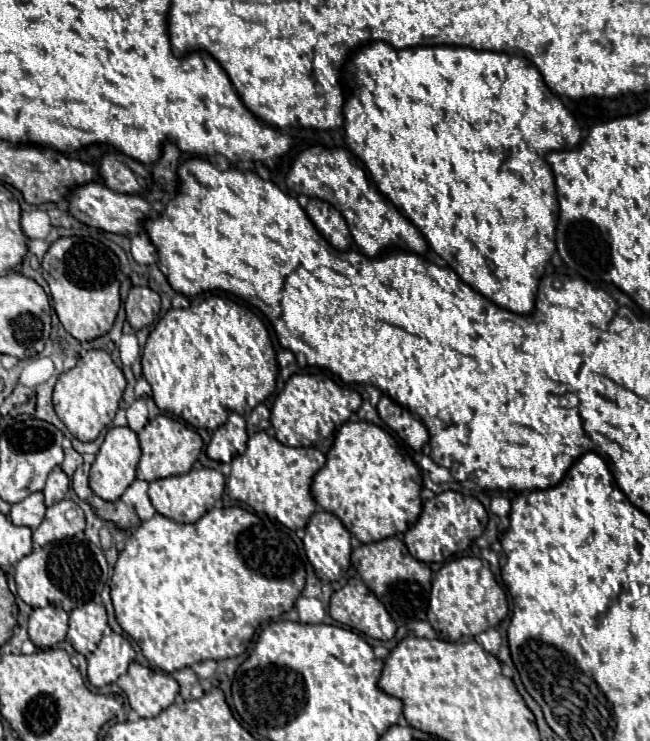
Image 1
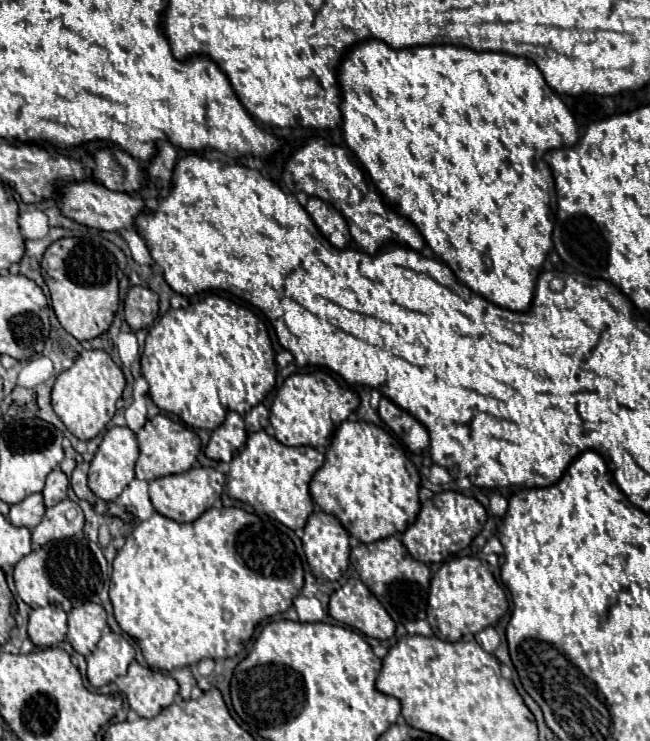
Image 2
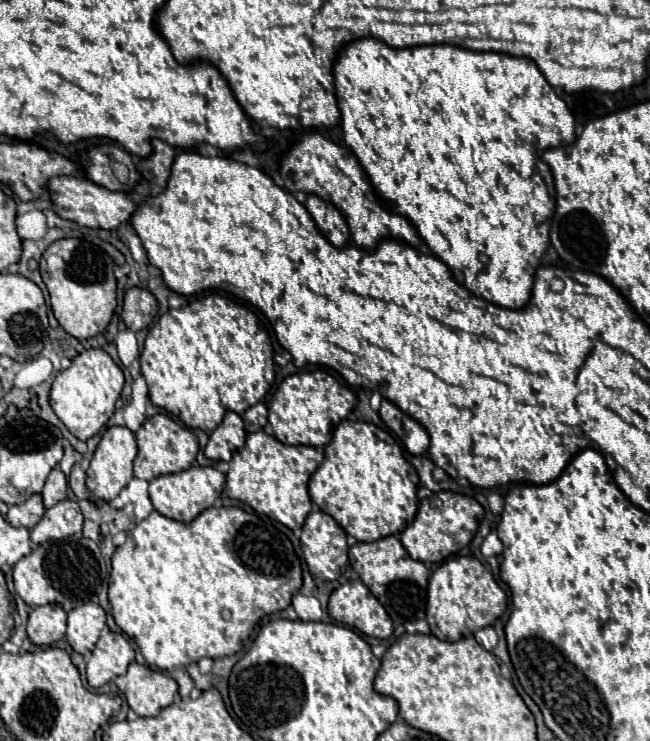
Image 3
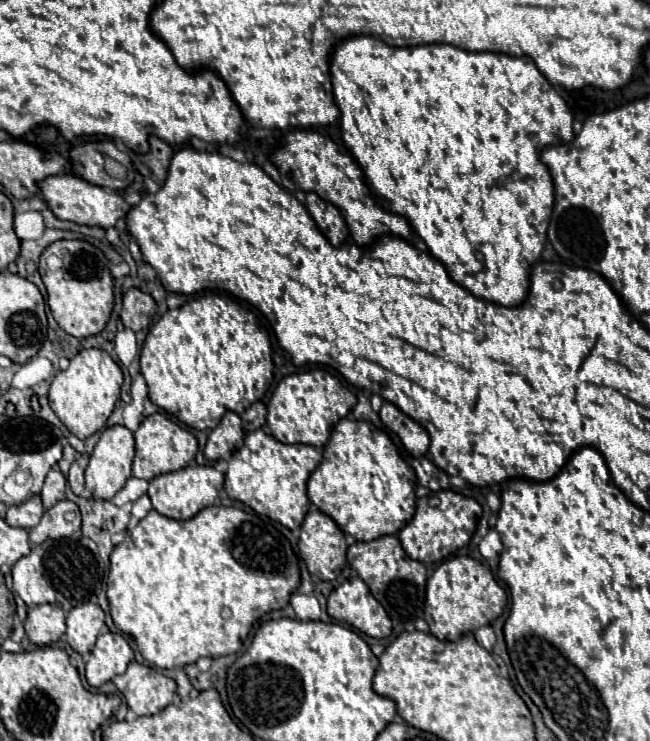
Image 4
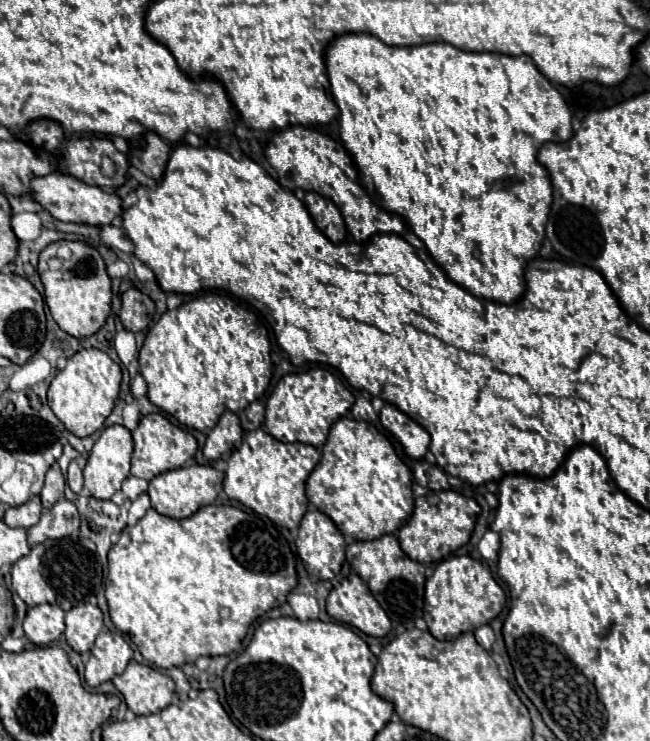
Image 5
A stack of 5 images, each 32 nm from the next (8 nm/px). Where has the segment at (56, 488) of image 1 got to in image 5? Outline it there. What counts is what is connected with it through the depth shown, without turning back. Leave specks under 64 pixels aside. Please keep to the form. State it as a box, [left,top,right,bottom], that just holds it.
[40,464,64,508]

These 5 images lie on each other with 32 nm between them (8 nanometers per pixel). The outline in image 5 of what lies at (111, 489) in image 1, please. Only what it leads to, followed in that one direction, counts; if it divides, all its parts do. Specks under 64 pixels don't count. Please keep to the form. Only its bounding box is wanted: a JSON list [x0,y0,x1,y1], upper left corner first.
[84,426,134,500]

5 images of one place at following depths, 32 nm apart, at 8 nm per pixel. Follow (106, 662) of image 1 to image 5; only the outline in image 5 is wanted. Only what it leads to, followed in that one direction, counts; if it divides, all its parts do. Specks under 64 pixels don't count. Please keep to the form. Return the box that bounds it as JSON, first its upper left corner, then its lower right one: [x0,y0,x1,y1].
[84,632,132,686]

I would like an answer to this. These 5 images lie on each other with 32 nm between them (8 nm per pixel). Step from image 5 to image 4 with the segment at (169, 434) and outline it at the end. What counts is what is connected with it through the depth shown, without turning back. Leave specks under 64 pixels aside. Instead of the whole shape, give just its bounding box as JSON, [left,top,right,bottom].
[132,414,198,480]

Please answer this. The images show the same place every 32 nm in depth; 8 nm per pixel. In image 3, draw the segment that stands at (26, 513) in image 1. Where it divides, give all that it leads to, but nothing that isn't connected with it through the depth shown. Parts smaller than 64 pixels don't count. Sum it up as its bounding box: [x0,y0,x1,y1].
[6,494,44,528]

